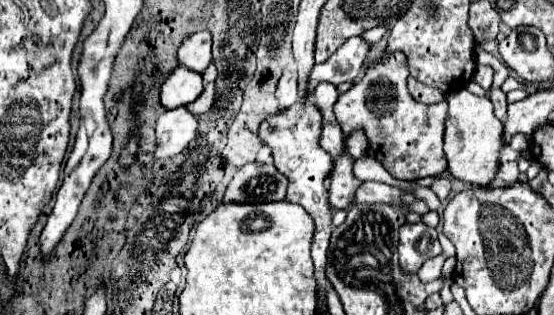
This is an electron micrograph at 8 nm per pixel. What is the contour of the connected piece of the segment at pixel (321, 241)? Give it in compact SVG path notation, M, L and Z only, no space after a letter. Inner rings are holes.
M313 89L307 91L307 97L303 103L295 103L285 111L279 111L275 115L269 115L261 125L259 125L259 139L263 145L271 149L275 167L289 179L287 187L287 197L285 201L301 205L313 219L315 223L315 233L311 241L311 257L315 263L315 281L319 287L319 297L325 297L325 287L327 287L327 277L325 277L325 257L327 257L327 247L329 247L329 237L331 237L331 207L329 207L329 191L325 187L325 179L331 173L333 159L321 145L317 145L317 137L321 135L321 111L315 103Z

